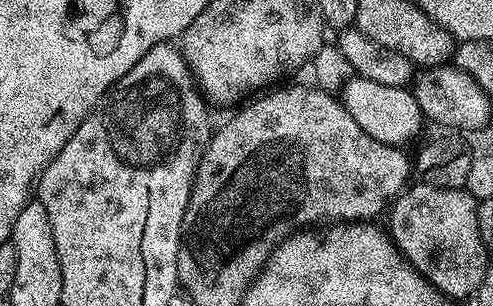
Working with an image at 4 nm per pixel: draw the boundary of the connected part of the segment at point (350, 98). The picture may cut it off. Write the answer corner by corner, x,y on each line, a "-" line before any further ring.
354,76
342,87
340,101
348,116
352,116
352,120
372,136
372,140
380,140
380,144
405,147
405,142
412,141
424,127
420,104
416,104
413,93
405,86
376,84
376,80

